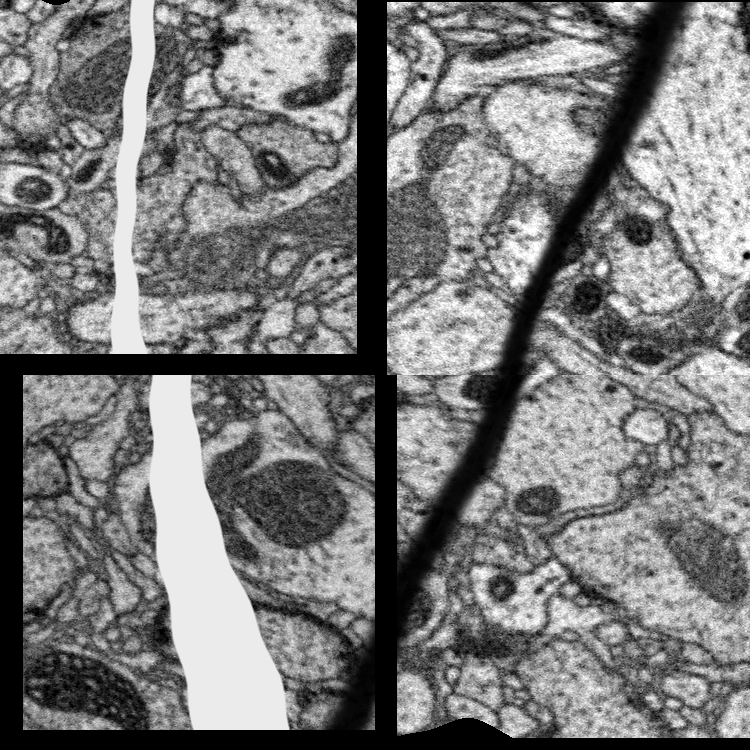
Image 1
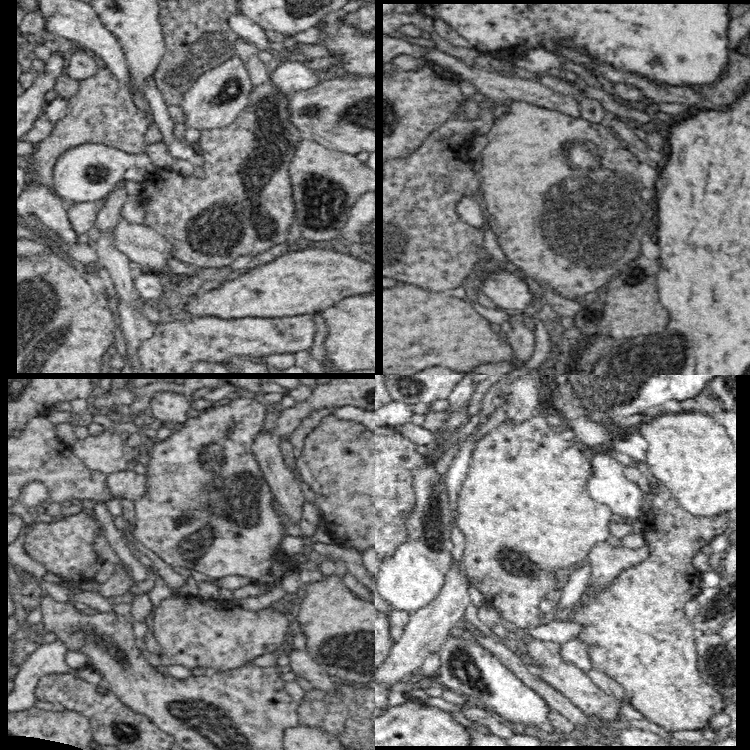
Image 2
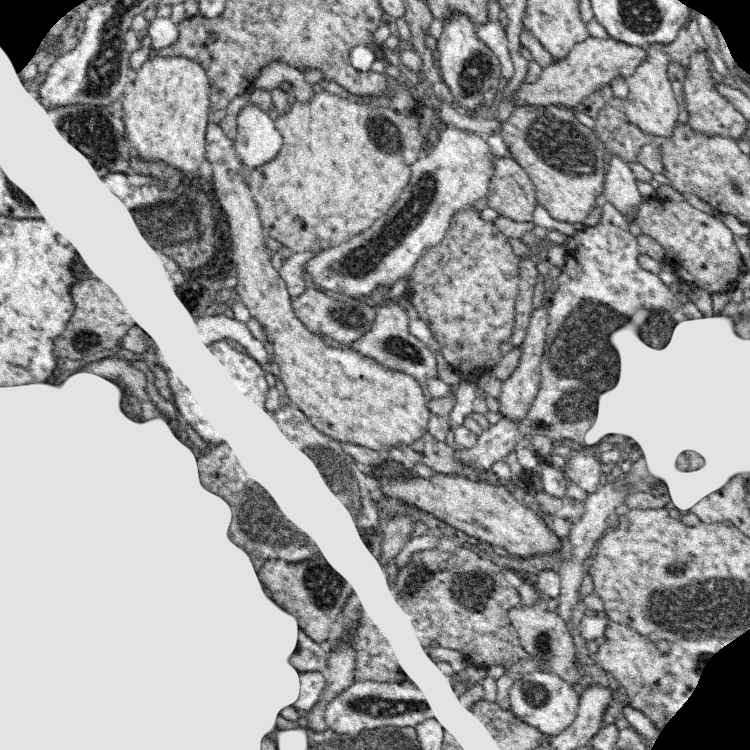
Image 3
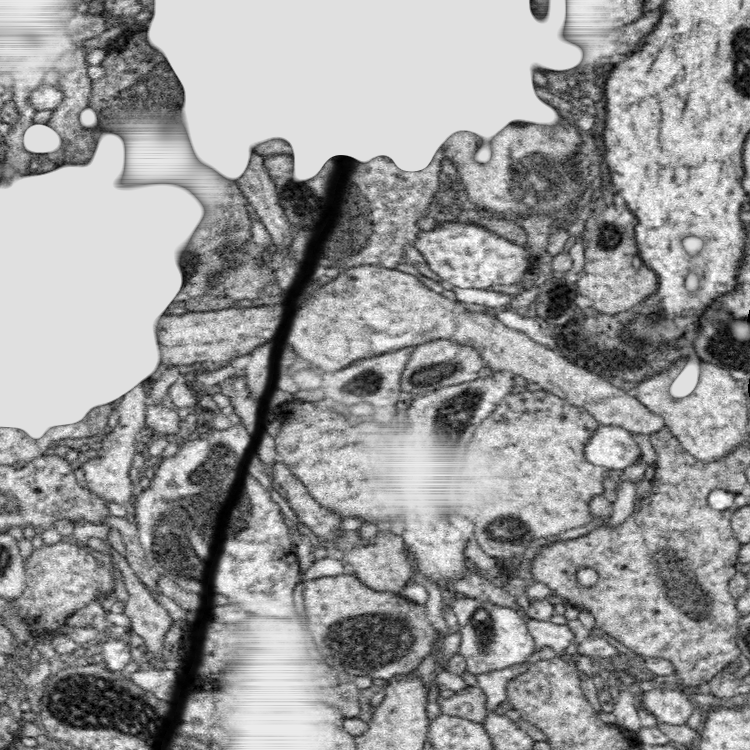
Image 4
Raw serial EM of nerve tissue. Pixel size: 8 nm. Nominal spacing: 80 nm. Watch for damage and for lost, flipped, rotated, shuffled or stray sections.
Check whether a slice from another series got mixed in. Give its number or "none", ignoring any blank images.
none

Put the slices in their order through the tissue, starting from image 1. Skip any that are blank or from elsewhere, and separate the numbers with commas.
1, 4, 3, 2

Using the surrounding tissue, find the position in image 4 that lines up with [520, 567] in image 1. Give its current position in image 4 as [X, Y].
[492, 589]

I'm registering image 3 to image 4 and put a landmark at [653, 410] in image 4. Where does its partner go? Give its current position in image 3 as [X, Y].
[202, 148]

